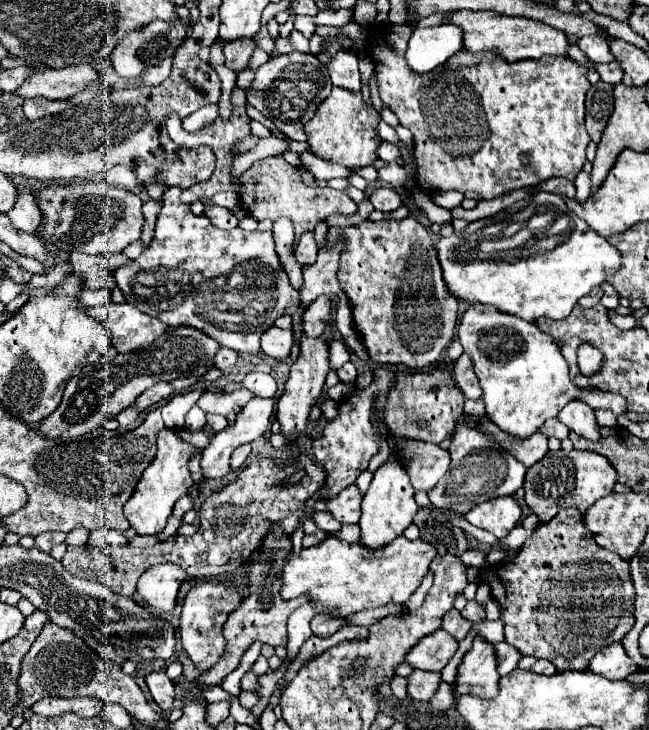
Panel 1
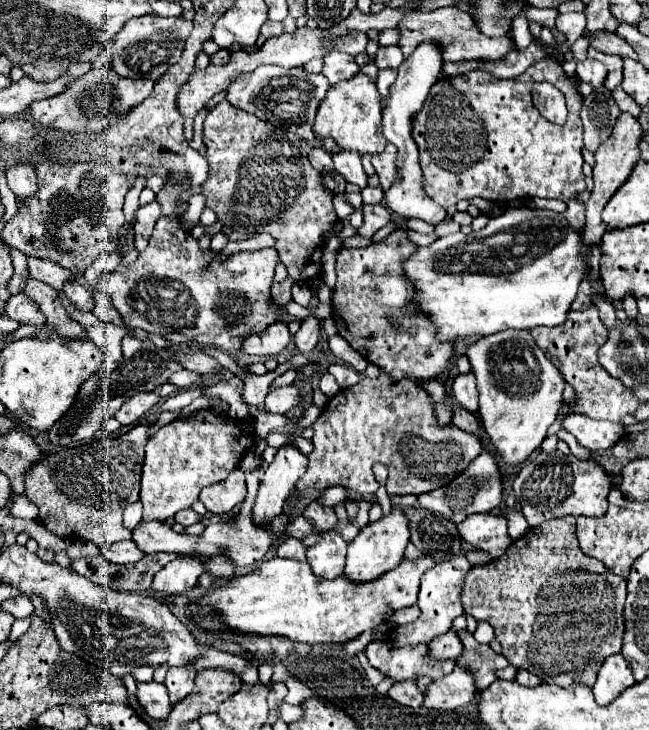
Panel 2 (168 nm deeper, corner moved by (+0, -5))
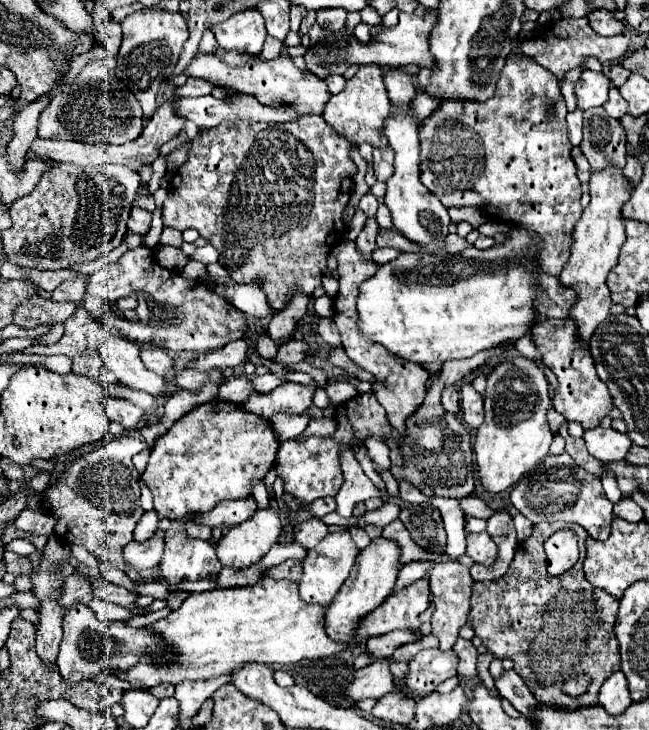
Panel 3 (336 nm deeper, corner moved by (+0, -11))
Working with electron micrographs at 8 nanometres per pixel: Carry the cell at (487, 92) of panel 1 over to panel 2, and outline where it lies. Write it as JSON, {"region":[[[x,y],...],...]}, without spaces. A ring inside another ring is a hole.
{"region":[[[553,58],[533,64],[525,74],[517,78],[497,80],[487,72],[467,72],[457,76],[447,76],[437,80],[431,86],[431,92],[419,114],[413,116],[413,140],[421,152],[421,170],[423,170],[423,190],[439,206],[455,206],[463,198],[485,198],[491,202],[511,202],[513,198],[559,198],[567,204],[565,218],[575,230],[585,226],[585,204],[579,204],[573,196],[585,190],[583,178],[583,124],[579,110],[583,96],[579,94],[579,78],[567,76],[565,72],[557,78],[559,64]],[[539,80],[553,80],[553,84],[565,94],[569,116],[563,126],[557,126],[543,118],[533,106],[531,88]]]}

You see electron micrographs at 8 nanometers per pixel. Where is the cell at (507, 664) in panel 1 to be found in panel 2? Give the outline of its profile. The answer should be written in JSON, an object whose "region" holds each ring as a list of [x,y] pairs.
{"region":[[[469,630],[457,632],[463,642],[463,654],[459,656],[459,666],[467,666],[475,674],[475,682],[479,690],[485,690],[489,684],[497,680],[497,670],[509,666],[503,654],[493,652],[487,644],[477,644]]]}

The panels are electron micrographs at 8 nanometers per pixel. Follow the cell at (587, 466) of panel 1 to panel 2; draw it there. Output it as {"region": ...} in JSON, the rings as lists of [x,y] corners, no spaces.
{"region":[[[559,452],[553,454],[537,454],[531,456],[515,478],[515,492],[521,512],[529,526],[539,526],[541,522],[571,516],[599,516],[607,512],[607,494],[611,490],[609,474],[595,460],[579,460],[573,454],[563,456]]]}

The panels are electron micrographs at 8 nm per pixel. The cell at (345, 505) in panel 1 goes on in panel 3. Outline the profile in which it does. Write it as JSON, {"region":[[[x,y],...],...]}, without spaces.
{"region":[[[307,520],[307,522],[297,522],[293,526],[293,540],[305,546],[307,550],[319,544],[325,536],[329,534],[327,526],[321,520]]]}

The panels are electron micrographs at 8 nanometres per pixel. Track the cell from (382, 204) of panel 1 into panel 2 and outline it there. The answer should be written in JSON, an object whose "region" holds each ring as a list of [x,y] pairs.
{"region":[[[373,204],[373,206],[363,206],[363,226],[359,228],[359,234],[365,238],[371,238],[379,228],[391,222],[391,212],[383,204]]]}

